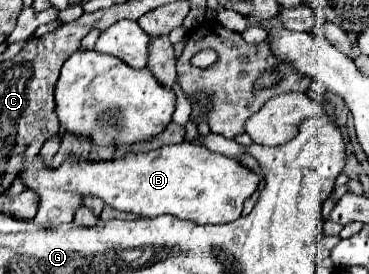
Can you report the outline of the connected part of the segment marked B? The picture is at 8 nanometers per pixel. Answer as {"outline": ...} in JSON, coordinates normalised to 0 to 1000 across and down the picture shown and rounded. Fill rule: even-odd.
{"outline":[[[518,518],[442,533],[398,562],[344,562],[328,584],[295,591],[203,591],[203,577],[182,577],[154,620],[133,620],[100,569],[73,599],[57,657],[111,723],[100,818],[117,832],[198,810],[198,781],[230,708],[268,715],[322,774],[360,774],[398,796],[463,781],[534,818],[615,818],[653,788],[659,737],[707,664],[648,577],[583,562]]]}

